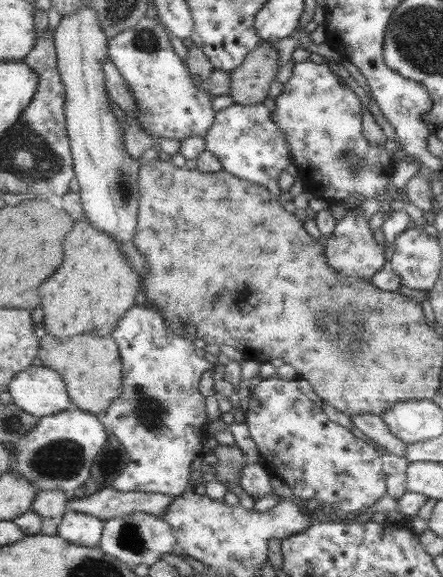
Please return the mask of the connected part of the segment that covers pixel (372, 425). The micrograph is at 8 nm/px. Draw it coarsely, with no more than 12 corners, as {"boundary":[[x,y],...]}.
{"boundary":[[354,414],[354,427],[403,458],[407,443],[390,434],[380,417]]}

